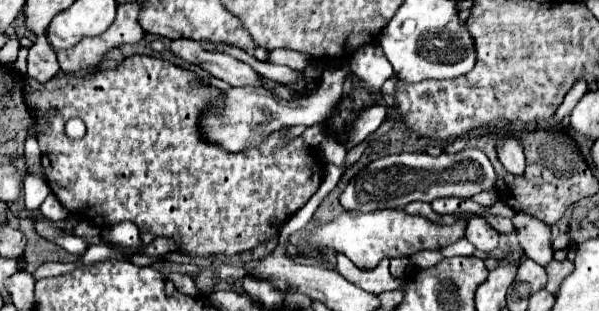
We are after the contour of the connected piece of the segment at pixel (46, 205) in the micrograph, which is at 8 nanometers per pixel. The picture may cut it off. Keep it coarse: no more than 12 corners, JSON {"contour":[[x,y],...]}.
{"contour":[[51,193],[43,205],[41,215],[47,221],[61,223],[69,211]]}

